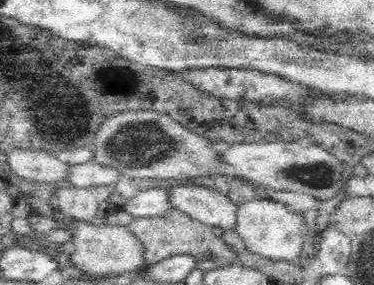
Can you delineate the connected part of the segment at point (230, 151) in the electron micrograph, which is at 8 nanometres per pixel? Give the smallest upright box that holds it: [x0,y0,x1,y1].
[220,142,357,200]

